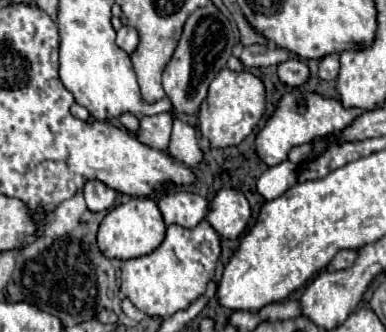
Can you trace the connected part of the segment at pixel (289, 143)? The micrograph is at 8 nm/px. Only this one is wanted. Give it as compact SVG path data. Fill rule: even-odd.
M293 90L289 94L285 94L275 110L275 114L269 118L269 122L265 124L265 128L259 132L257 140L255 140L255 148L259 158L267 164L267 166L275 166L287 160L287 154L291 148L313 142L315 138L325 138L333 132L339 132L343 126L351 124L355 116L363 114L363 110L345 110L341 106L339 100L333 98L321 98L315 92L301 92L301 90Z

